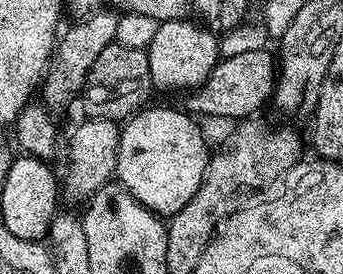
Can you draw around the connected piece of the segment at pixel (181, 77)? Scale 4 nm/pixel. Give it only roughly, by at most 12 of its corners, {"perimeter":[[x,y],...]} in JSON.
{"perimeter":[[188,18],[159,22],[147,49],[158,92],[188,93],[219,62]]}

